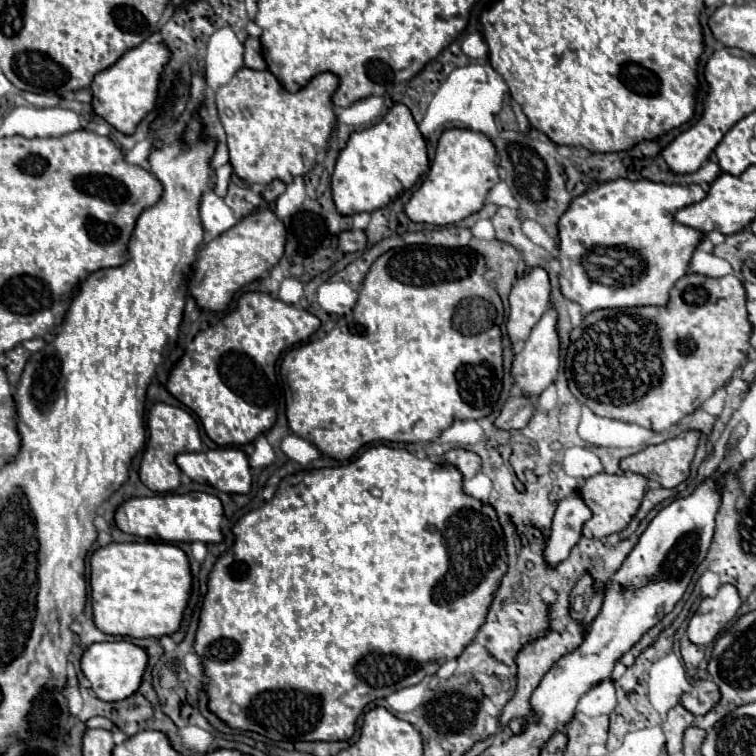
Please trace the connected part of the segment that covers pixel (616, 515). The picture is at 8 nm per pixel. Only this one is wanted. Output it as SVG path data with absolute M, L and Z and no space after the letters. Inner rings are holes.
M627 471L623 475L599 473L595 477L589 477L579 489L581 499L593 511L593 517L585 523L585 527L591 529L593 537L597 537L597 539L623 531L629 525L629 521L635 517L635 513L637 513L637 509L643 501L645 491L647 491L647 479L643 475L637 475L637 473L631 473L631 471Z

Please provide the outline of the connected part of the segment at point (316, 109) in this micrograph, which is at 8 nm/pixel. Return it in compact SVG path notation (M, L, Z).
M239 69L215 95L219 119L227 133L229 161L237 177L249 185L267 185L273 179L291 183L295 177L309 173L317 153L327 147L333 133L335 111L331 97L337 85L339 77L335 73L319 73L303 89L289 93L271 71Z

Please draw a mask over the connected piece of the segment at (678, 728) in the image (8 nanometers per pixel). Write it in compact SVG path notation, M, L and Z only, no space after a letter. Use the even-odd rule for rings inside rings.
M675 705L663 723L663 733L667 739L667 751L681 751L681 741L683 733L689 725L693 725L695 715L689 713L683 705Z

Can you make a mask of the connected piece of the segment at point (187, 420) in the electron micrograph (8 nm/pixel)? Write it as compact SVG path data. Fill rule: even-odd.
M155 403L149 411L149 443L143 451L139 477L155 493L171 493L181 485L181 469L175 463L175 457L185 451L201 451L201 437L197 421L189 411L173 407L167 403Z

